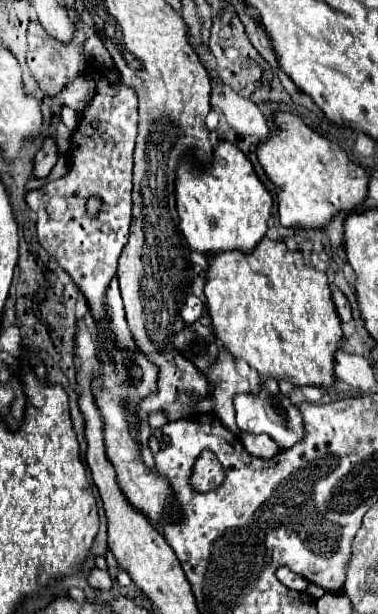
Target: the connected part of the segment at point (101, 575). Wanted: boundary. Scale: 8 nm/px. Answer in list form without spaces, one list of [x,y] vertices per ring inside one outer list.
[[[91,568],[87,574],[87,582],[89,582],[89,586],[95,586],[97,590],[103,590],[103,592],[111,590],[111,578],[109,578],[107,570]]]

